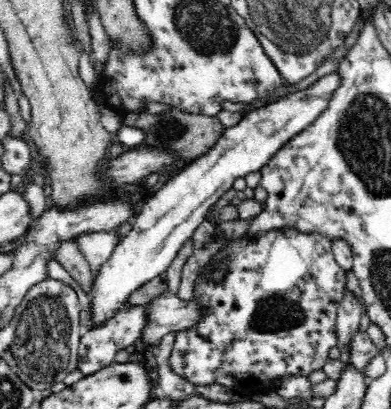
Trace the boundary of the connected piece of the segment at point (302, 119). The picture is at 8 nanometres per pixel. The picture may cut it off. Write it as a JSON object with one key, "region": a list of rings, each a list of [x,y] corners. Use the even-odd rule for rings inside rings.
{"region":[[[337,71],[309,88],[242,115],[237,124],[225,128],[208,153],[180,168],[147,199],[134,218],[132,229],[119,240],[110,259],[93,274],[89,295],[89,329],[102,326],[123,309],[131,293],[166,272],[185,241],[205,220],[208,210],[232,188],[238,177],[259,171],[280,146],[304,129],[327,106],[331,91],[339,84]]]}

